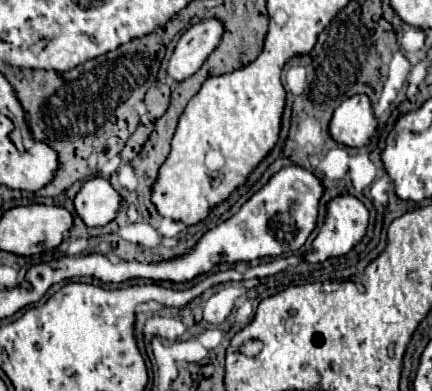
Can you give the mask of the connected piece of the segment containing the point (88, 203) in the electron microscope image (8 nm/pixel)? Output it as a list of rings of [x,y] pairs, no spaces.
[[[106,179],[86,181],[74,197],[76,215],[88,227],[102,227],[116,217],[120,207],[120,195]]]

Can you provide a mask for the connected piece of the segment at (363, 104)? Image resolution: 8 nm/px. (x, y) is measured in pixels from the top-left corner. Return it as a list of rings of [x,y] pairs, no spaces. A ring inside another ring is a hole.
[[[352,95],[344,99],[328,123],[330,137],[346,147],[364,147],[374,131],[376,119],[366,95]]]

